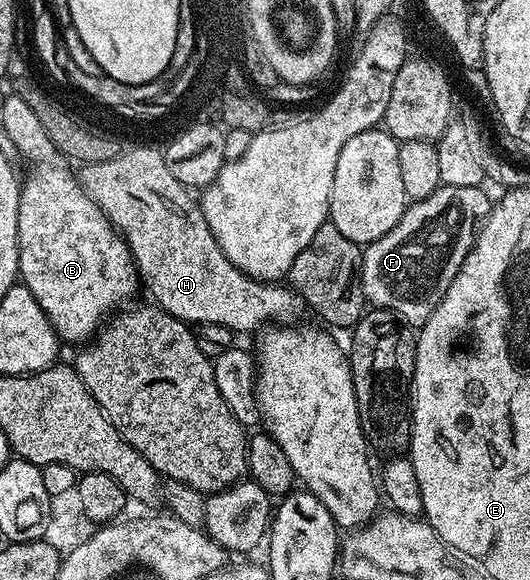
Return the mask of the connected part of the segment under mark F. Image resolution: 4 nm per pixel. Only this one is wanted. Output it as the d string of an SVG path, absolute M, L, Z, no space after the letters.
M442 185L431 196L406 205L403 216L387 236L368 243L361 255L361 287L366 303L379 310L398 314L407 325L424 326L443 300L451 280L463 268L477 231L489 217L491 198L480 185L451 187Z

